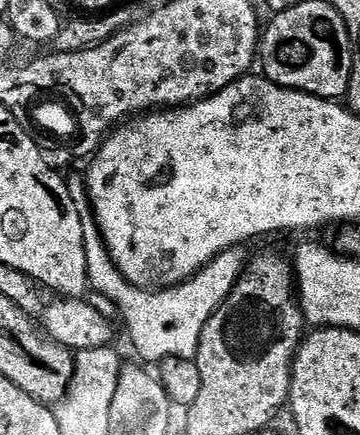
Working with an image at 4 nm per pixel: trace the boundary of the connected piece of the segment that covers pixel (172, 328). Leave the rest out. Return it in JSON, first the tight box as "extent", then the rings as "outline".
{"extent":[86,229,248,361],"outline":[[[90,229],[86,233],[86,268],[90,278],[90,287],[98,290],[112,306],[118,307],[126,321],[126,327],[130,330],[130,339],[134,342],[134,347],[146,359],[155,359],[161,361],[168,357],[184,357],[185,359],[194,359],[198,354],[200,345],[200,335],[204,325],[208,325],[208,317],[220,309],[220,305],[232,293],[232,289],[237,285],[238,278],[248,262],[248,255],[245,255],[241,246],[229,247],[226,251],[221,251],[204,269],[200,269],[191,279],[186,279],[176,287],[167,287],[165,289],[146,290],[141,287],[132,286],[118,268],[114,266],[114,258],[106,248],[105,242],[97,230]]]}

